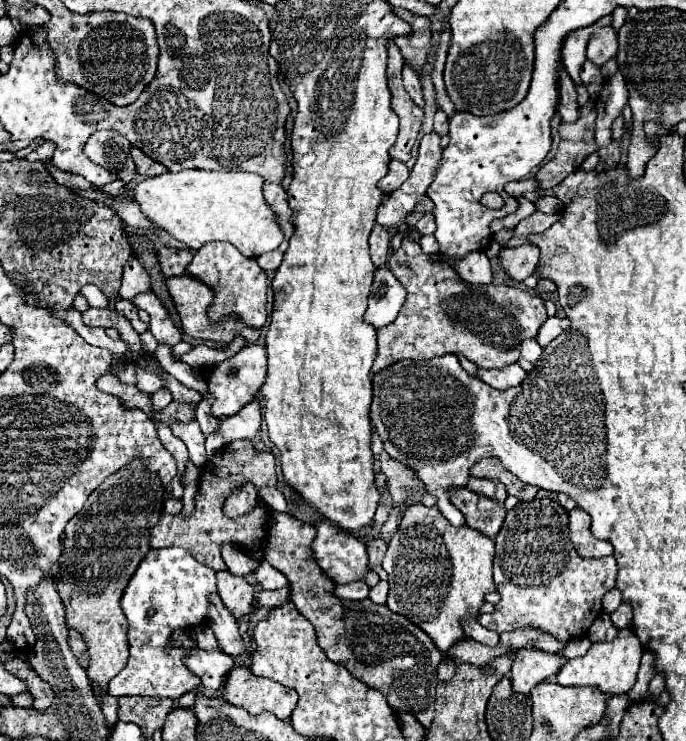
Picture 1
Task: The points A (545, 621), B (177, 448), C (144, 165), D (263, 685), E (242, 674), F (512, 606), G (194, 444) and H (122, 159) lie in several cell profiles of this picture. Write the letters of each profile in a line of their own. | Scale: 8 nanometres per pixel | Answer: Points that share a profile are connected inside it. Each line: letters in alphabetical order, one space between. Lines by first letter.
A F
B
C
D E
G
H

